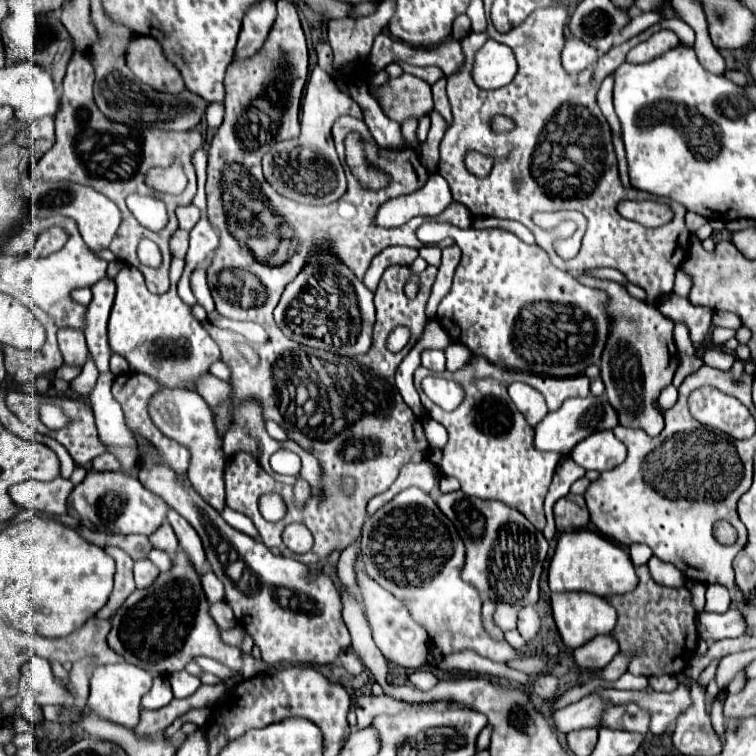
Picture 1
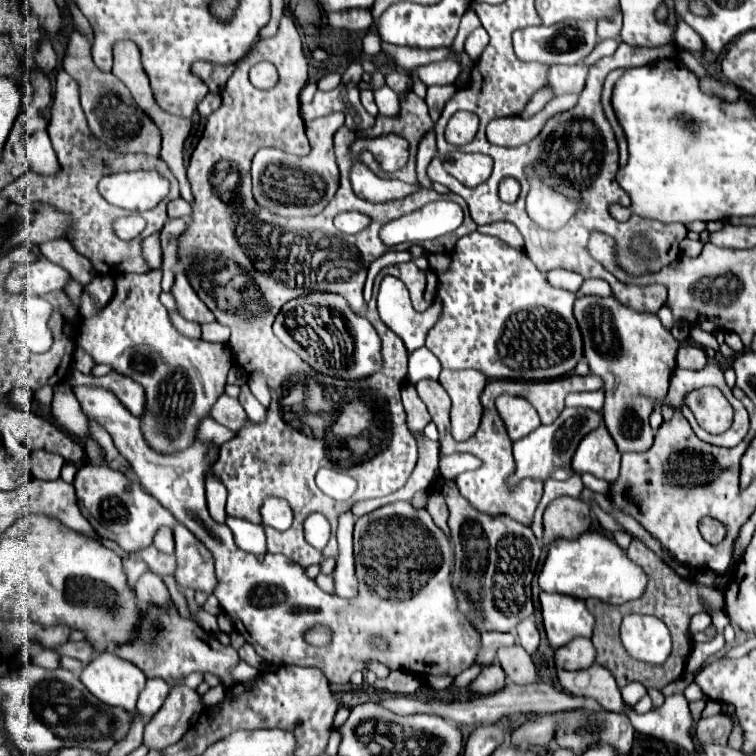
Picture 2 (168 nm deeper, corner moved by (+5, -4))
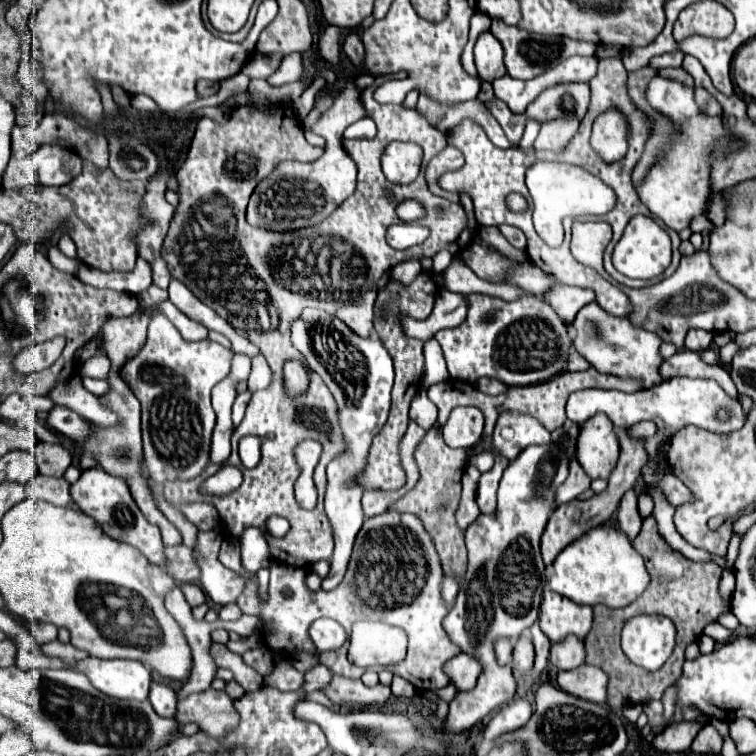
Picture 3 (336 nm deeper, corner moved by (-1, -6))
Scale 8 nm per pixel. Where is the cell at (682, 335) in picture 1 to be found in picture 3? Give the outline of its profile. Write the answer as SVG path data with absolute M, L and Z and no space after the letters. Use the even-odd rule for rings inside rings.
M678 351L676 355L672 355L670 359L666 359L666 363L662 363L662 377L670 379L670 377L700 377L700 379L714 379L722 387L728 395L738 397L738 391L734 387L729 372L720 366L709 365L702 359L700 353L696 351Z

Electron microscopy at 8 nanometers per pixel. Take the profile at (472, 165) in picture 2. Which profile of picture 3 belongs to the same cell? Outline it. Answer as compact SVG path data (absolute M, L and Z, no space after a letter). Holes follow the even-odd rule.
M446 145L436 157L432 157L432 161L428 163L428 169L426 169L426 183L428 183L428 189L434 193L434 195L440 195L440 197L446 197L448 201L454 201L454 195L448 193L448 191L442 191L438 185L436 185L436 179L446 173L446 171L456 171L464 165L464 155L452 147L452 145Z

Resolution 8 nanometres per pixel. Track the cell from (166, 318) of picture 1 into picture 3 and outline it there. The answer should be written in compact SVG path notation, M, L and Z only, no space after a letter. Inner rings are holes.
M160 311L152 315L144 347L120 369L122 381L142 403L142 465L150 481L194 479L208 465L210 437L216 425L210 391L230 373L232 357L230 349L210 339L196 343L182 339L178 329Z

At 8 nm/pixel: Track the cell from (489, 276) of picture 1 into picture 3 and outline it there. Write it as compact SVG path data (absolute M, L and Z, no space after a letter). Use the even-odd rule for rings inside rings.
M470 293L466 295L466 303L468 303L466 321L454 329L442 329L436 333L436 341L444 351L444 359L448 363L452 379L476 383L476 379L480 377L492 377L512 387L512 385L542 383L566 371L572 353L572 337L568 333L566 321L556 315L556 311L542 295L522 293L514 301L502 301L490 295Z

